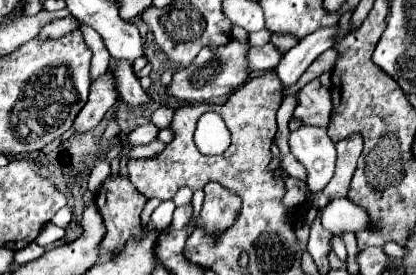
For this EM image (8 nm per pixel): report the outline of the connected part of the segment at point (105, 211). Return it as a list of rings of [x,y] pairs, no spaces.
[[[107,178],[105,184],[97,190],[97,196],[95,196],[95,206],[99,208],[101,216],[103,216],[103,222],[105,222],[105,236],[103,240],[99,242],[99,250],[101,252],[111,252],[111,256],[117,256],[125,244],[133,238],[141,238],[143,236],[143,226],[141,226],[141,220],[139,220],[139,214],[145,206],[147,198],[143,194],[139,194],[139,190],[135,190],[135,186],[131,186],[131,182],[127,178]]]

